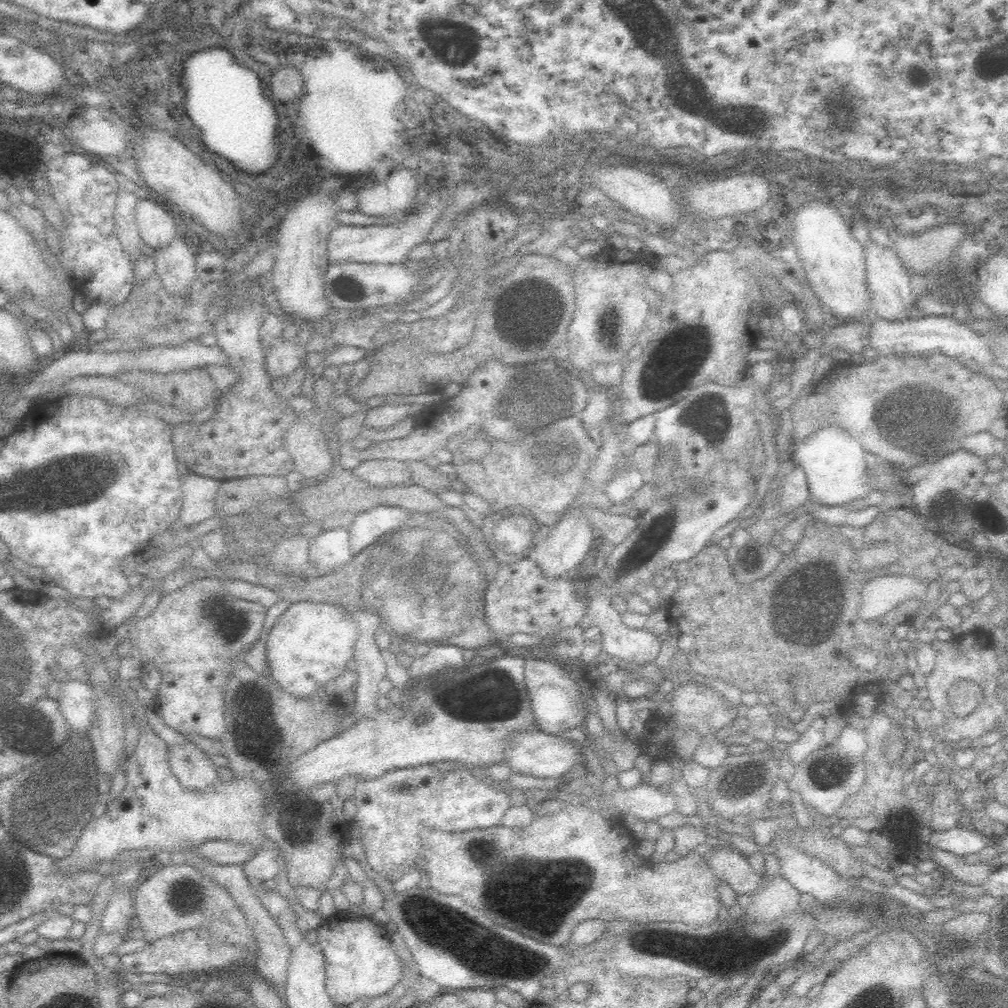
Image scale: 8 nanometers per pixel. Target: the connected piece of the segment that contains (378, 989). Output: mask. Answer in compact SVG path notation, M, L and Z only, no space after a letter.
M337 911L318 927L318 946L326 958L326 990L336 1006L352 1004L364 996L386 994L402 976L402 962L390 946L384 926L368 920L369 916Z

